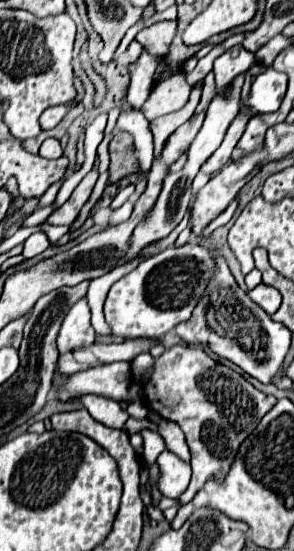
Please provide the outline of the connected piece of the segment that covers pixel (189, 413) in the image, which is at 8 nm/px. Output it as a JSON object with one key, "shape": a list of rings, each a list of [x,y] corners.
{"shape":[[[175,345],[155,359],[155,369],[143,385],[143,403],[157,411],[163,419],[175,421],[185,433],[191,449],[193,477],[179,499],[181,503],[189,503],[209,479],[225,479],[241,443],[255,431],[277,399],[255,389],[229,365],[211,359],[201,347]]]}

